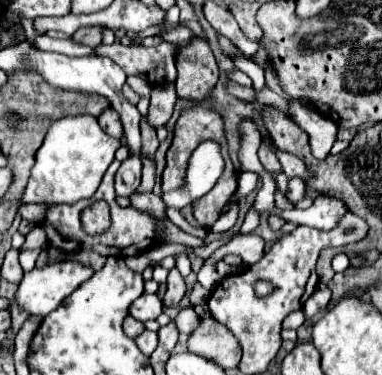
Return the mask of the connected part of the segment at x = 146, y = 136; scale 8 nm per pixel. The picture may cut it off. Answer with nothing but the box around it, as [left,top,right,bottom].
[140,119,158,159]

